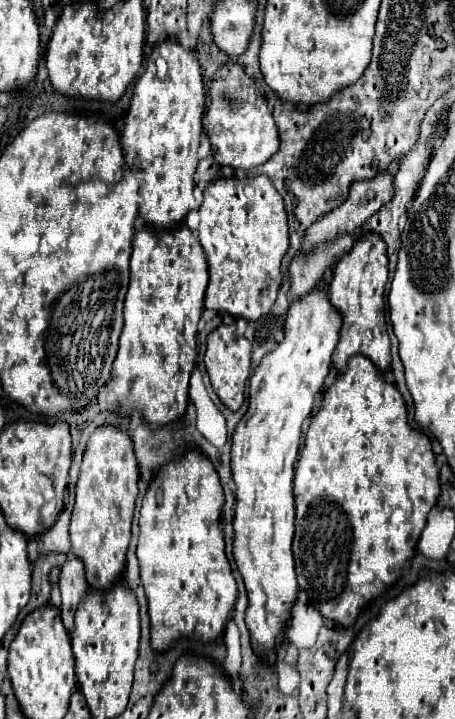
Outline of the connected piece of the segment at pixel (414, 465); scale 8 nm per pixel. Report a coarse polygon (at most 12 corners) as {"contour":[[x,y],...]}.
{"contour":[[368,358],[300,450],[298,586],[350,626],[438,500],[430,440]]}

